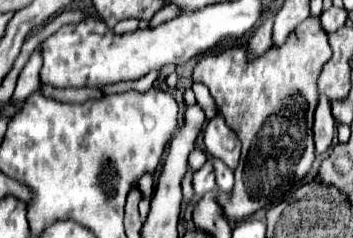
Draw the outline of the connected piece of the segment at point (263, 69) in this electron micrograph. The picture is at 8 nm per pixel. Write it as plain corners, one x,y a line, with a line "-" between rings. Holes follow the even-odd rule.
309,16
305,22
301,22
285,40
283,46
271,46
263,56
249,60
247,44
229,46
219,52
207,52
201,56
193,68
193,82
203,82
217,106
217,112
229,122
229,126
237,132
237,138
241,140
241,160
235,168
235,188
231,196
225,196
223,192
217,192
217,200
225,210
225,216
233,222
245,220
263,206
275,204
283,200
311,170
315,148
313,148
313,112
317,106
317,78
321,74
323,64
331,58
331,46
327,40
327,32
321,28
319,18
-
293,106
303,106
301,112
293,110

